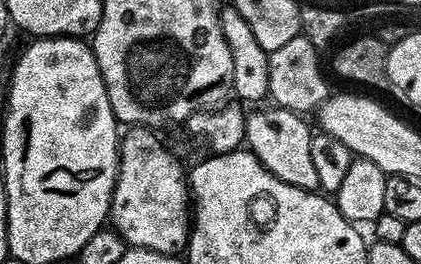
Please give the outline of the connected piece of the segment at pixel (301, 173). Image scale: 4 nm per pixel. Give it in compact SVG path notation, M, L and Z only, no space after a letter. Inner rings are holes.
M267 105L267 110L254 108L246 115L245 145L284 184L292 184L301 190L319 189L316 180L316 167L312 165L312 152L310 151L310 138L304 136L298 142L298 125L304 122L303 115L295 114L293 110L285 110L282 106Z

